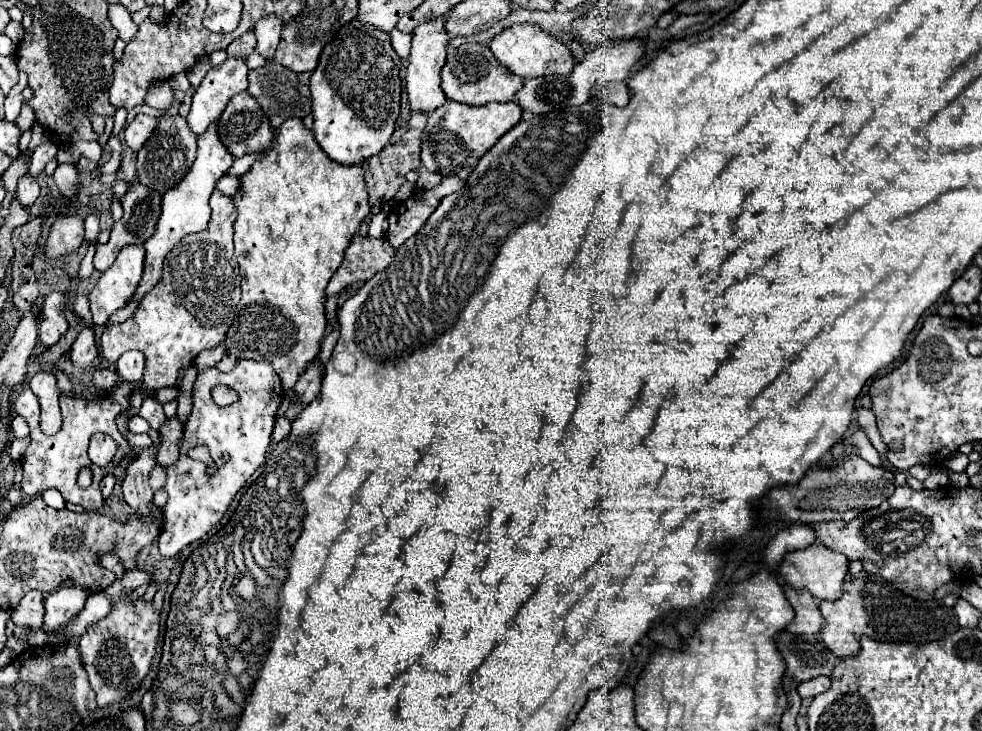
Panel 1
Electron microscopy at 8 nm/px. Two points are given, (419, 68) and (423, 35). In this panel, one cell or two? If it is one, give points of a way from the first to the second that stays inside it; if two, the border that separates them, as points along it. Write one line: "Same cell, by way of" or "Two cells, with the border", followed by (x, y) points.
Same cell, by way of (419, 52)

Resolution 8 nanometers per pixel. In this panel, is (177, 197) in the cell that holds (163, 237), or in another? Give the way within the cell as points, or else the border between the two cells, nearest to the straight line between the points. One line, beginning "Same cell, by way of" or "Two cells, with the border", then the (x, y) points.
Same cell, by way of (164, 232)

